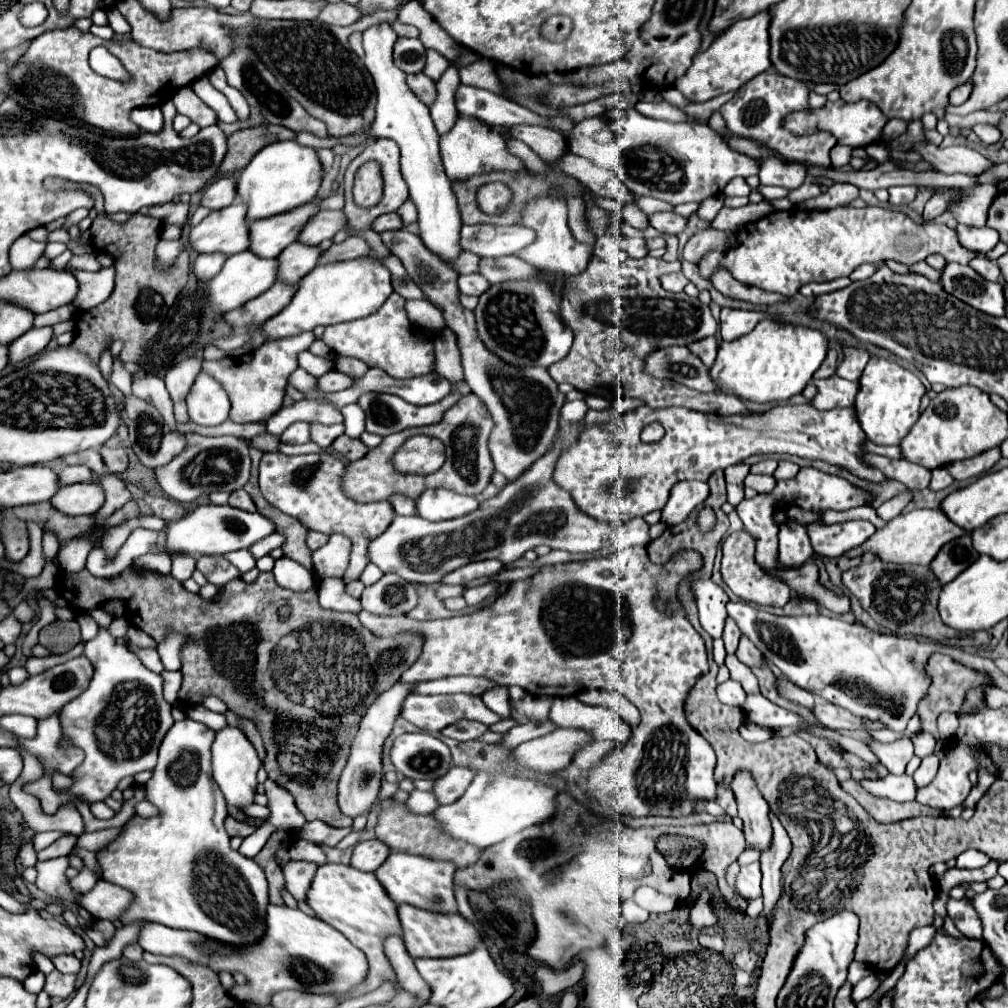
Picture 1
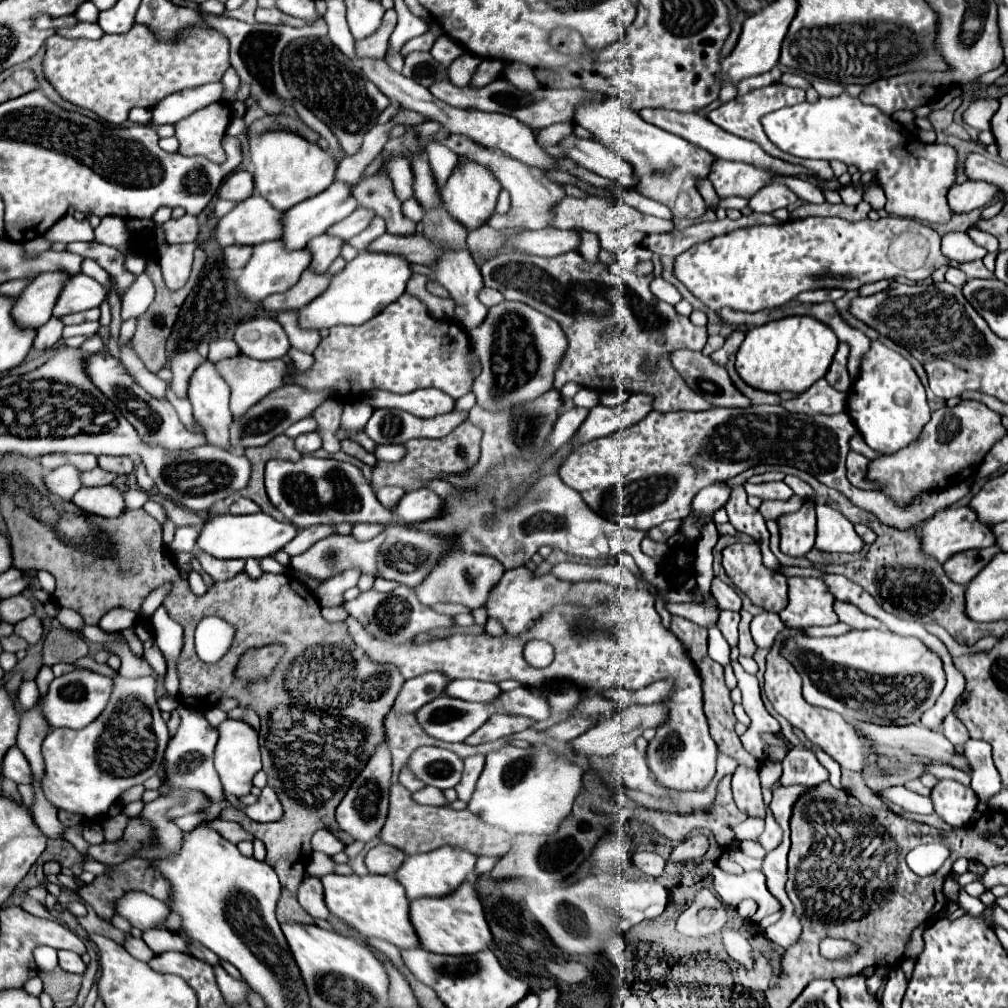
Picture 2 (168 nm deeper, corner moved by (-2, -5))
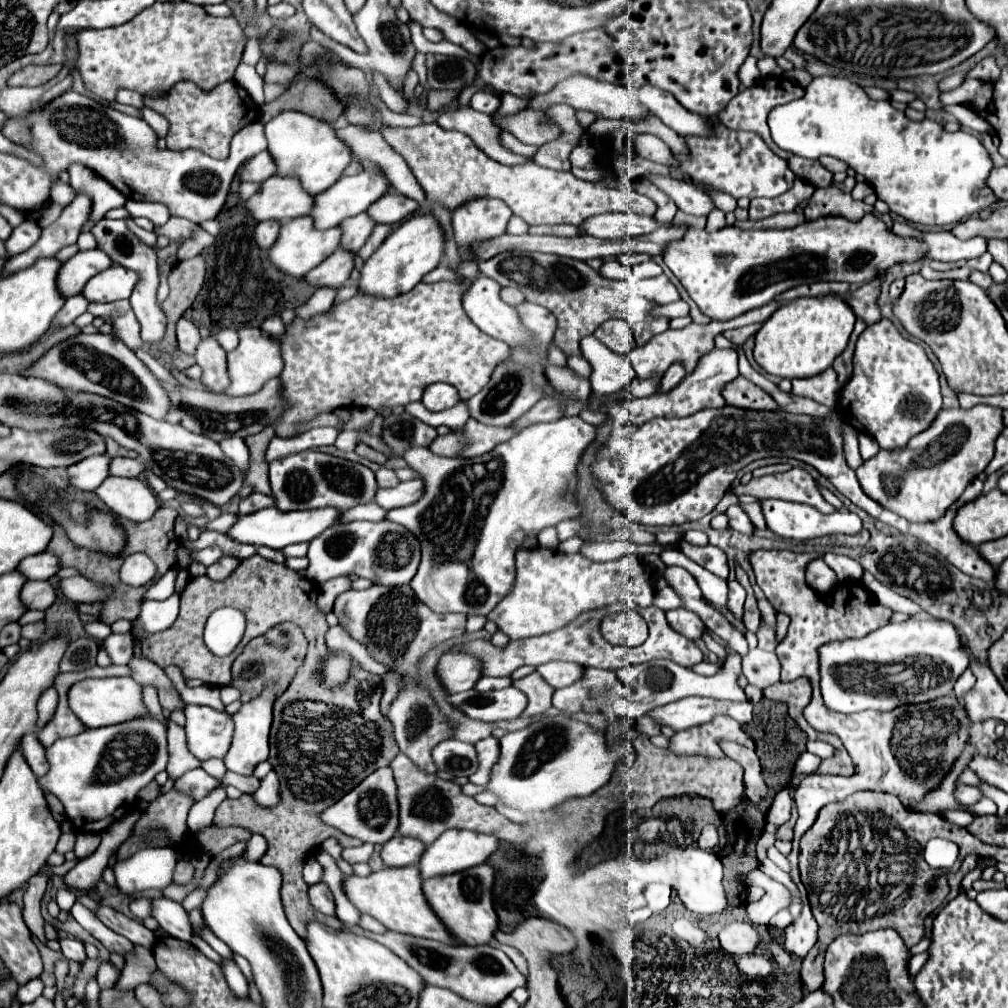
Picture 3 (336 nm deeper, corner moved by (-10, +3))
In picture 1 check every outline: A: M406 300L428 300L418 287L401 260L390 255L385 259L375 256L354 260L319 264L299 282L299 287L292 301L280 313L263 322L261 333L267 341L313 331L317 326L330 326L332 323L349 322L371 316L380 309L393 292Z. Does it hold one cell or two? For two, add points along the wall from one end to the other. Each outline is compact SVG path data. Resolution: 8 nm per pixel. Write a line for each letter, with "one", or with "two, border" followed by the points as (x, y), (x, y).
A: two, border (381, 259), (381, 263), (390, 272), (391, 286), (394, 290)

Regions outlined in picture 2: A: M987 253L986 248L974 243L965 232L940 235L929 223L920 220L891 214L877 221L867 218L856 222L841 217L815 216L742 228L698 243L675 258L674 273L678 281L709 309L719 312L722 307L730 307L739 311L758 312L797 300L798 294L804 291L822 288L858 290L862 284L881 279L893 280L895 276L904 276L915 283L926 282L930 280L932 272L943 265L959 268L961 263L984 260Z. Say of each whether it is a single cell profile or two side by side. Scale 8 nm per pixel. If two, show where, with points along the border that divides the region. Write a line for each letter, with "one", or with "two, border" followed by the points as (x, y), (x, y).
A: two, border (943, 235), (940, 243), (941, 250), (959, 263)

